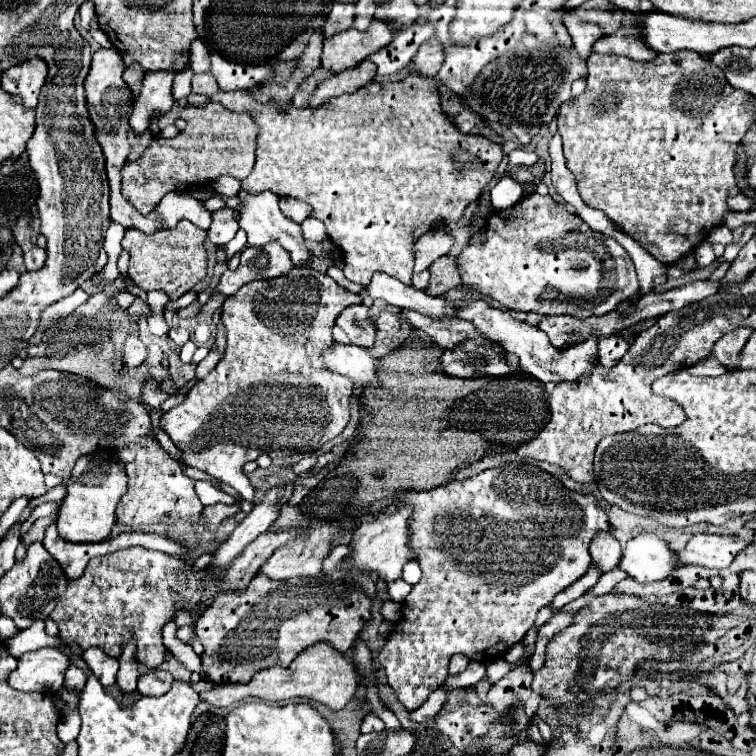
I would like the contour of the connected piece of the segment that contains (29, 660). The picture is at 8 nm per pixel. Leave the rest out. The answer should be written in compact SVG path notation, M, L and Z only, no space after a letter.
M40 648L34 652L26 652L18 658L18 668L8 676L8 684L22 692L56 692L64 684L64 672L68 664L68 658L56 648Z

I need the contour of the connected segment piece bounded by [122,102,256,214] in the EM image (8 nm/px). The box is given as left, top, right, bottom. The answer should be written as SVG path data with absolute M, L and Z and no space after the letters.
M208 102L202 108L186 106L182 110L188 126L176 138L152 138L142 156L122 168L122 194L132 202L140 214L148 214L168 192L180 192L190 184L204 184L218 176L234 176L242 180L254 166L256 124L248 114L236 114Z

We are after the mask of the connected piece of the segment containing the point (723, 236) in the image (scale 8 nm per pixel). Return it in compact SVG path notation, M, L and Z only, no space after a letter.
M725 226L716 227L709 234L709 242L712 244L731 244L733 242L732 232Z

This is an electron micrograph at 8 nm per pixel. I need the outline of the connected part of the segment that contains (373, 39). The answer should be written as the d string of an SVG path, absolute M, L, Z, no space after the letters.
M374 18L366 32L348 28L340 34L334 34L332 38L324 38L324 50L320 56L322 66L336 74L340 70L352 68L366 60L370 54L388 46L394 34L396 28L390 22Z

